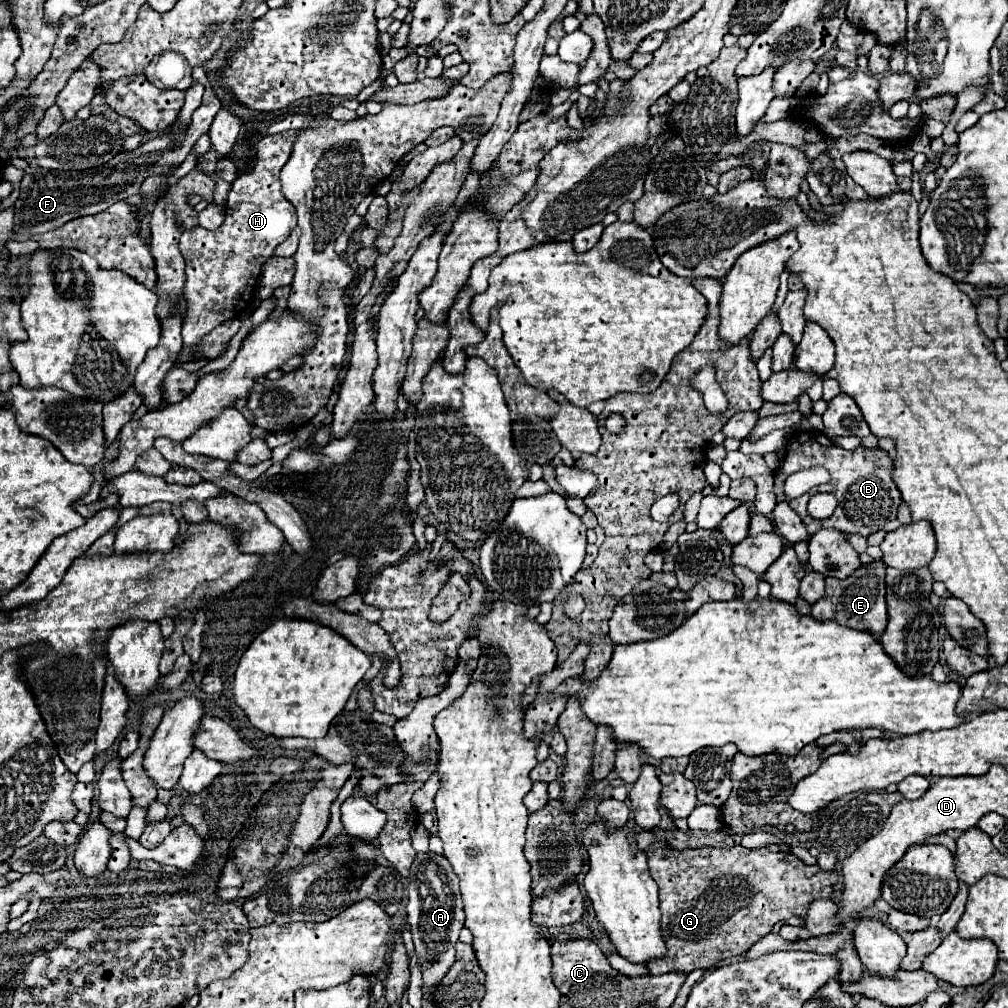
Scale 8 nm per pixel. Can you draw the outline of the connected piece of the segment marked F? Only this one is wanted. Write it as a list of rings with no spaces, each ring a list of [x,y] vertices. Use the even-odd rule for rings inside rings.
[[[204,65],[194,67],[192,77],[195,83],[201,83],[205,87],[205,92],[202,103],[194,111],[192,121],[180,143],[174,143],[174,135],[164,133],[164,135],[156,135],[156,137],[144,141],[142,145],[138,145],[132,151],[120,153],[118,157],[114,157],[112,161],[108,161],[102,167],[94,167],[94,169],[86,169],[86,171],[54,171],[54,169],[36,167],[36,169],[28,171],[20,183],[20,197],[14,205],[14,233],[16,235],[38,235],[38,233],[58,229],[72,219],[102,213],[116,201],[124,201],[130,195],[136,195],[140,191],[140,185],[148,179],[148,171],[154,175],[166,175],[172,167],[180,165],[192,151],[198,137],[208,133],[212,119],[220,109],[220,101],[212,91]]]

